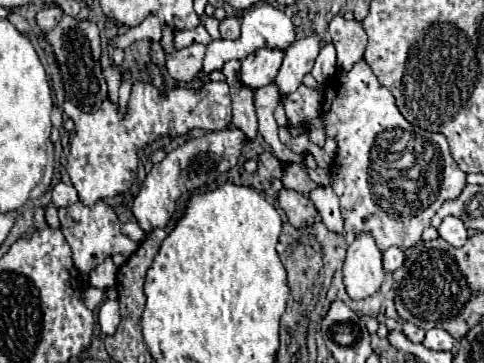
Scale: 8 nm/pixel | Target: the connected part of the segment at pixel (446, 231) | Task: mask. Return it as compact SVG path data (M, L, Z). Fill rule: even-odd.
M448 216L442 220L442 224L438 226L438 234L454 248L460 248L468 238L462 220L456 220L454 216Z

